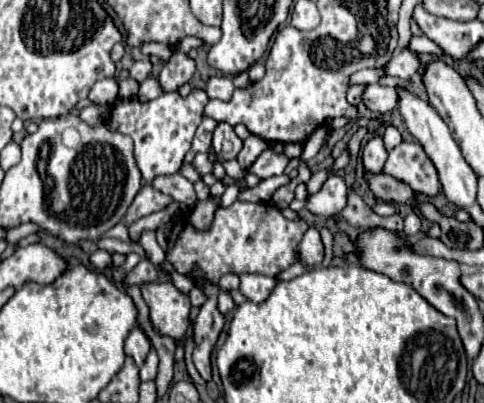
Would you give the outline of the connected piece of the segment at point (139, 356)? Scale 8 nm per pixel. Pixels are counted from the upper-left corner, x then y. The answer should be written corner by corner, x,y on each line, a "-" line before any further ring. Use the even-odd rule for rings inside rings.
132,328
132,332
128,334
128,338
124,342
124,352
128,356
132,356
138,366
144,364
148,352
150,352
150,340
146,338
146,334
140,328

